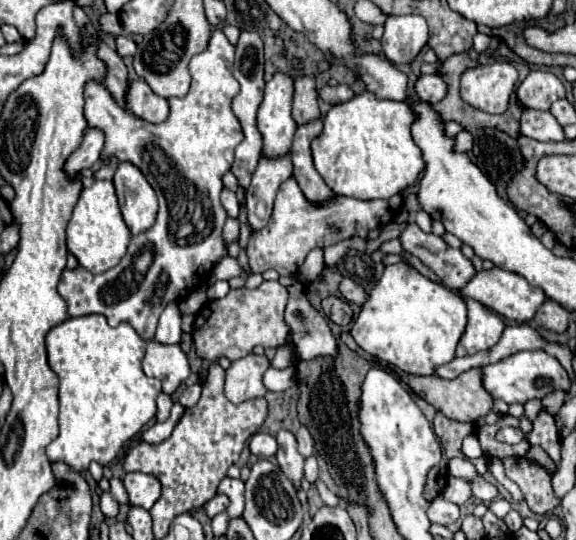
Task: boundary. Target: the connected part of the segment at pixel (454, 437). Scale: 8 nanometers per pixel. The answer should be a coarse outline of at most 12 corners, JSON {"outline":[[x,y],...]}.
{"outline":[[438,411],[434,431],[446,455],[462,455],[462,441],[474,425],[452,421]]}

